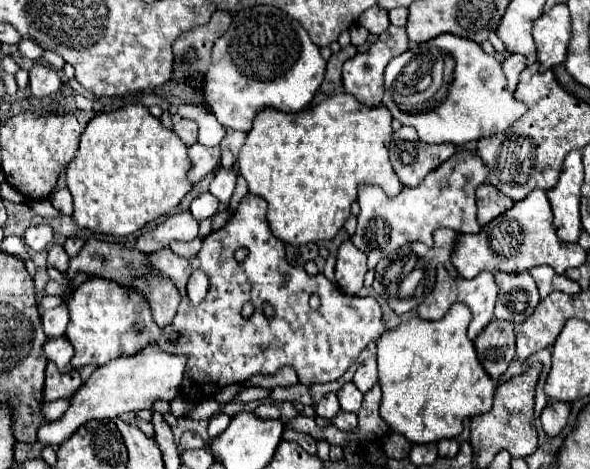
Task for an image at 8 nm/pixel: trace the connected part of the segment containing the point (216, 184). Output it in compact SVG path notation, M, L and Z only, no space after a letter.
M218 168L214 180L210 182L210 192L220 200L220 202L228 202L232 192L234 192L234 184L236 184L236 178L238 178L238 172L236 168Z

